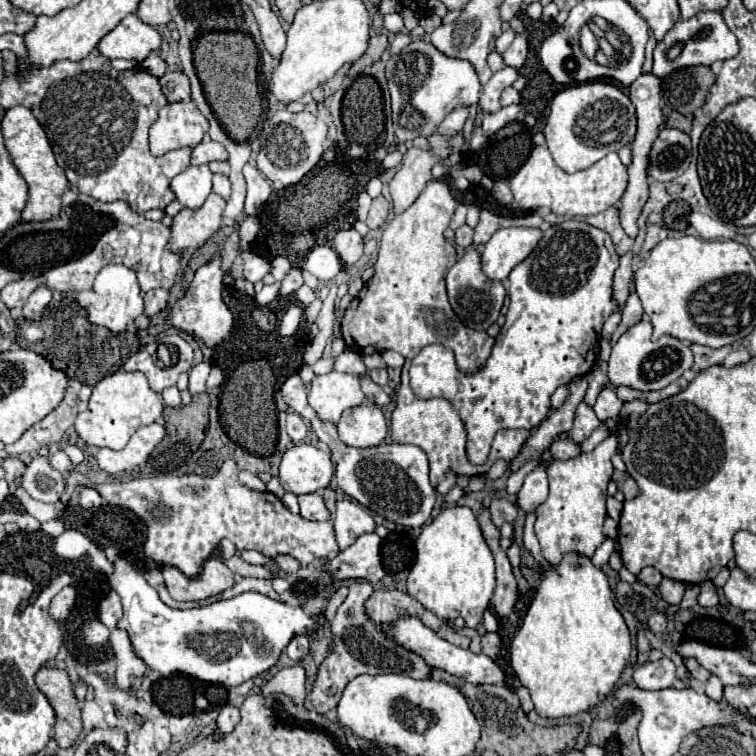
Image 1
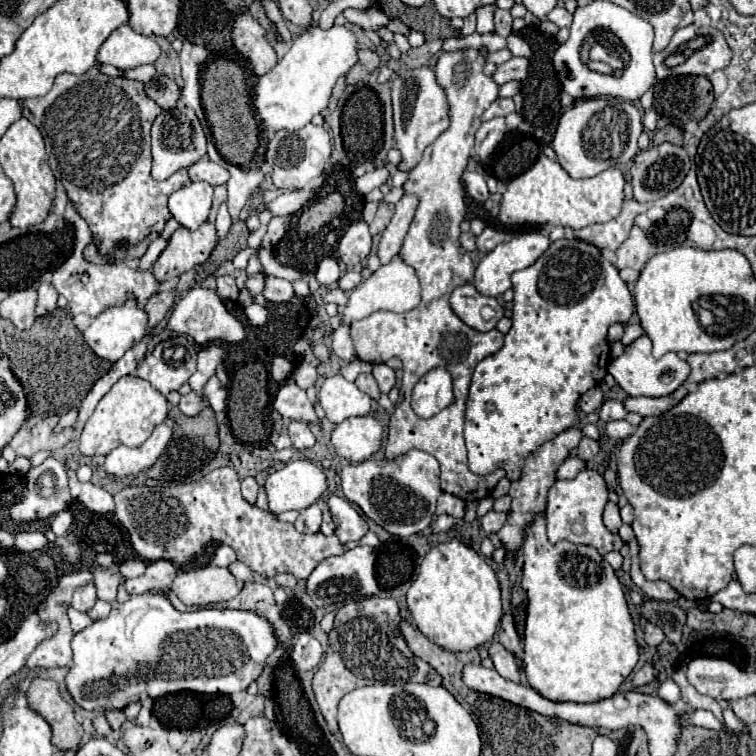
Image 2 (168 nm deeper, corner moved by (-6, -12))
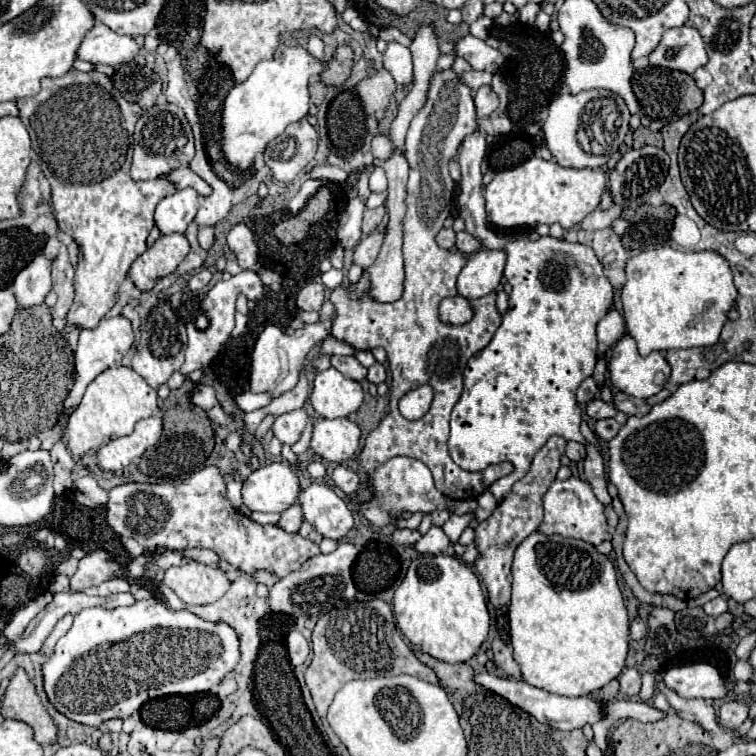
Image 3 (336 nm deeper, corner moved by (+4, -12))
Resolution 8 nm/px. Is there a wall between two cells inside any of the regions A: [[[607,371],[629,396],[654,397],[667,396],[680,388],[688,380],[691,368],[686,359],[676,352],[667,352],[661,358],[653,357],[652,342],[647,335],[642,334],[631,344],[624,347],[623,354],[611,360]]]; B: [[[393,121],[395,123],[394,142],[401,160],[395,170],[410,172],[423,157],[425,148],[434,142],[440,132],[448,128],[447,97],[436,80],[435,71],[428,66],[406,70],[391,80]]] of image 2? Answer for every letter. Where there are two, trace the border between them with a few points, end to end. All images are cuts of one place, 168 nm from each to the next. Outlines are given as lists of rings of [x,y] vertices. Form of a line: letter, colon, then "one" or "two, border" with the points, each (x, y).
A: one
B: one

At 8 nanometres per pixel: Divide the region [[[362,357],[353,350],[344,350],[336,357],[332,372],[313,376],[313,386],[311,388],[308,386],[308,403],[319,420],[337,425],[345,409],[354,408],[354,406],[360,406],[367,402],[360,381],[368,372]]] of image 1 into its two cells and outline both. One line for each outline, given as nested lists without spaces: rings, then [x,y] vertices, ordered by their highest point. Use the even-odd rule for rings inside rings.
[[[344,350],[338,357],[336,357],[334,362],[334,370],[341,373],[349,373],[354,376],[363,377],[367,375],[368,370],[365,366],[362,355],[353,352],[353,350]]]
[[[333,370],[312,379],[313,386],[308,386],[309,407],[326,423],[337,425],[345,409],[367,402],[360,376]]]

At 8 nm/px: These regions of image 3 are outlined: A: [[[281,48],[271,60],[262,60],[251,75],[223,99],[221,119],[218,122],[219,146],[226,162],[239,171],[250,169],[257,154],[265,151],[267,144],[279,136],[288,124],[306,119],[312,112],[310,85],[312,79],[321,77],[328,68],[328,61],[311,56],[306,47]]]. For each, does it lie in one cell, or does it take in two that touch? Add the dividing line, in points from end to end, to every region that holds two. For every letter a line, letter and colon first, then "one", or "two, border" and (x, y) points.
A: one

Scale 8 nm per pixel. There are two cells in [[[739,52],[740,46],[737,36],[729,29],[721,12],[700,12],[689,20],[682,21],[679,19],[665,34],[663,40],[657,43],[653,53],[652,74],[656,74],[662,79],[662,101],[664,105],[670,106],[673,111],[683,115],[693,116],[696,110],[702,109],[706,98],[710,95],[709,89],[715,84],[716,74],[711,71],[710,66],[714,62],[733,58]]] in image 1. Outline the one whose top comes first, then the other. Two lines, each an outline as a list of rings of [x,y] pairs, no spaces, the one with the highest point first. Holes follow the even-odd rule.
[[[700,12],[689,20],[679,19],[660,40],[653,53],[652,74],[664,78],[671,72],[691,66],[712,66],[714,62],[737,56],[740,52],[737,36],[725,23],[721,12]]]
[[[708,66],[677,69],[662,78],[662,101],[673,111],[693,116],[704,106],[715,81],[716,74]]]

